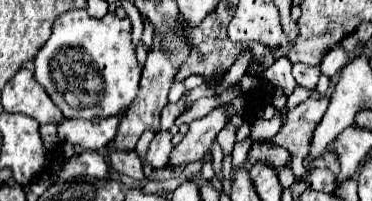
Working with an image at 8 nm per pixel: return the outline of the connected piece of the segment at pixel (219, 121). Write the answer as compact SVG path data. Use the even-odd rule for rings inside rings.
M213 109L207 117L195 119L189 125L189 131L183 137L183 141L177 147L173 147L167 167L179 167L179 165L199 161L203 153L211 147L217 133L223 129L225 121L227 121L227 115L223 109Z

